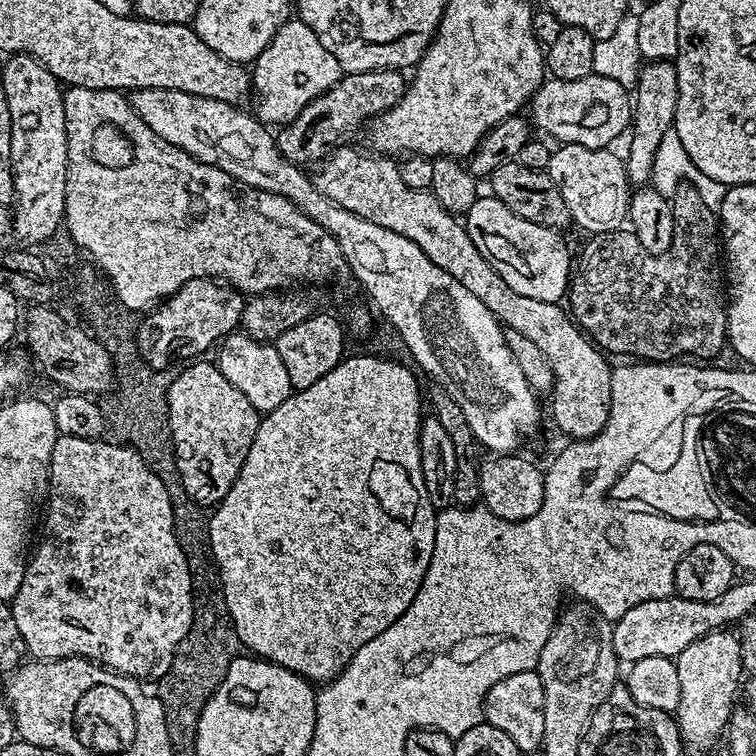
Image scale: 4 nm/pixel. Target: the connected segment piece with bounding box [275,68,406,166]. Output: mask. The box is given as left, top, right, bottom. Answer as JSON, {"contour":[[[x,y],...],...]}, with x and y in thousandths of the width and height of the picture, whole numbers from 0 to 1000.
{"contour":[[[522,90],[484,93],[451,99],[448,108],[421,130],[410,134],[384,163],[364,176],[370,202],[386,217],[398,220],[427,214],[447,196],[456,194],[471,173],[480,171],[492,155],[513,148],[533,130],[537,120],[537,101]]]}

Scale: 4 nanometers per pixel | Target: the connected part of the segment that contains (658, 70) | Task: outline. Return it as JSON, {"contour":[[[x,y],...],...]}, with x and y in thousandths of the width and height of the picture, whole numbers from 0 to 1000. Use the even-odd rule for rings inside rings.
{"contour":[[[865,79],[853,83],[839,112],[839,142],[836,146],[835,179],[831,185],[831,206],[824,208],[831,242],[852,246],[861,239],[865,206],[876,188],[876,177],[890,173],[897,146],[897,98],[893,83]],[[836,180],[836,181],[835,181]]]}

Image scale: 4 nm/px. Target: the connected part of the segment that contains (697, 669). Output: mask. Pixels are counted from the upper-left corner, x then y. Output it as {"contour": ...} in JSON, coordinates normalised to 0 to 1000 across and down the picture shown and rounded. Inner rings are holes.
{"contour":[[[966,833],[942,835],[907,854],[892,872],[899,910],[894,954],[901,980],[909,991],[931,995],[959,970],[971,939],[968,929],[984,894],[979,845]]]}

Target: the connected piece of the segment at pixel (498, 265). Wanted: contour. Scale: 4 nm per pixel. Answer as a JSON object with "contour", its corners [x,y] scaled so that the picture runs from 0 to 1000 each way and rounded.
{"contour":[[[649,257],[631,258],[611,295],[627,325],[632,325],[635,333],[648,340],[651,351],[659,362],[664,362],[675,384],[696,389],[696,394],[712,394],[712,399],[741,402],[747,396],[759,344],[746,333],[725,333],[726,303],[680,283],[669,267]]]}

